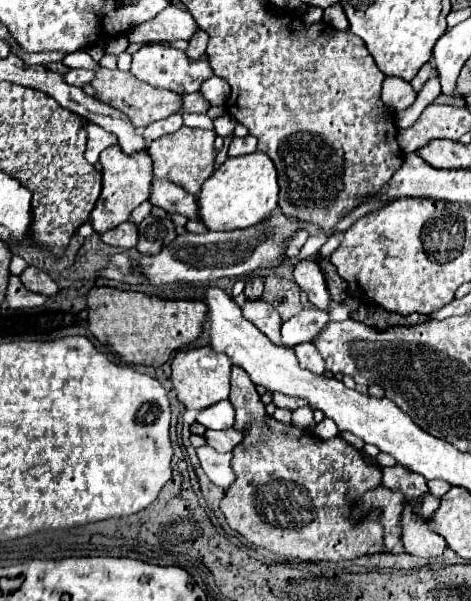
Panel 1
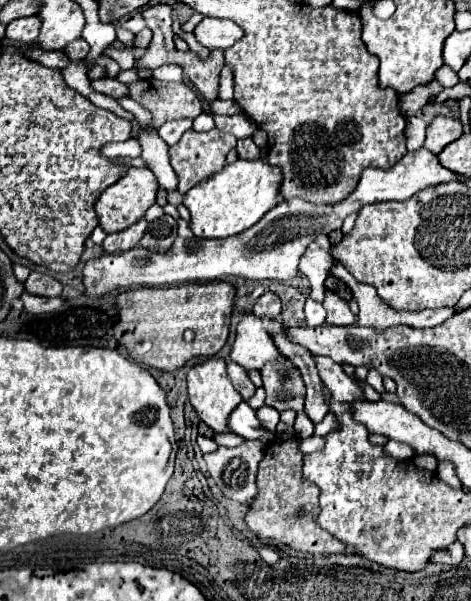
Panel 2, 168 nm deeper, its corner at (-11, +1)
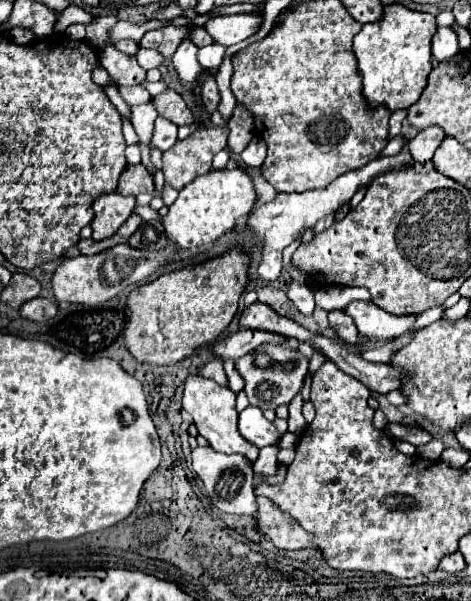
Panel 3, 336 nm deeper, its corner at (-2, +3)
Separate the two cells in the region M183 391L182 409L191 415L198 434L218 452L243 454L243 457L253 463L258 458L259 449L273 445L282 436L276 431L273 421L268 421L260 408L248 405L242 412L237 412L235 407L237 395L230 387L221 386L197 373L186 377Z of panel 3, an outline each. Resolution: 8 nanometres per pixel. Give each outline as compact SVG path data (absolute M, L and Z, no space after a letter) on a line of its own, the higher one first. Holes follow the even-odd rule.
M197 373L186 377L183 391L182 409L191 415L193 424L198 429L198 434L208 441L210 447L226 454L243 454L243 457L251 460L252 463L256 461L259 448L251 442L247 442L238 433L239 412L236 411L235 407L237 395L230 390L230 387L221 386L214 380L203 378Z
M248 405L239 412L238 433L259 449L273 445L282 436L276 431L273 421L268 421L260 408Z

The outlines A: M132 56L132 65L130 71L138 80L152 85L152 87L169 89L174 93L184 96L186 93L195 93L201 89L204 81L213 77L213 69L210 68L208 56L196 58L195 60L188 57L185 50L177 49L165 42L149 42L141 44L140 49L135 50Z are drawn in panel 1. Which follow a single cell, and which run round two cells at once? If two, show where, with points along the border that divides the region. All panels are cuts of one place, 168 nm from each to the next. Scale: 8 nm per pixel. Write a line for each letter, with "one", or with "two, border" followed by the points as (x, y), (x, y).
A: one

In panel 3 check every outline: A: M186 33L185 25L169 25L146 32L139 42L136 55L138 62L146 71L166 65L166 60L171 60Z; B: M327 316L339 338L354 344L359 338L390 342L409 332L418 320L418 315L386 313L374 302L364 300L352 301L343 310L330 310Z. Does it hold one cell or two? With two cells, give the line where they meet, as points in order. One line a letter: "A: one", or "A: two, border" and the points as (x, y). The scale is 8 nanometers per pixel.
A: two, border (139, 45), (155, 48), (166, 59)
B: two, border (343, 310), (353, 321), (360, 337)

